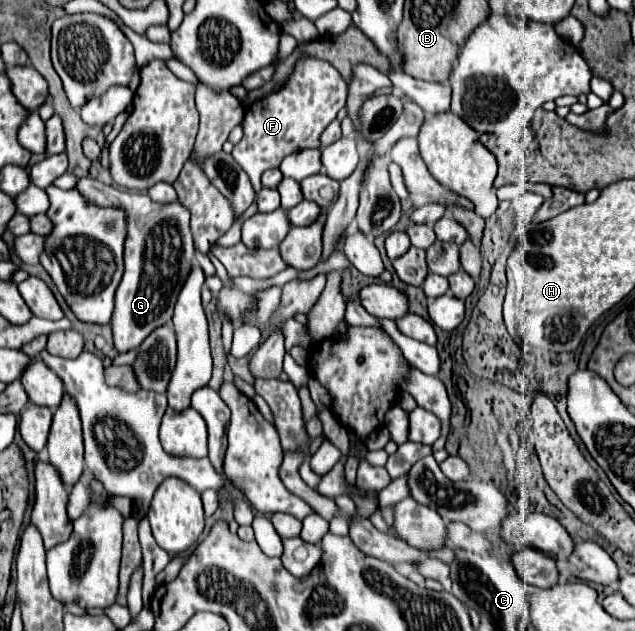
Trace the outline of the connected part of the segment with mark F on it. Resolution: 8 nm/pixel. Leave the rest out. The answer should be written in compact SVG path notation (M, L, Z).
M301 56L295 62L287 82L269 96L253 102L243 120L243 138L233 148L233 158L247 172L255 192L261 186L261 174L269 168L279 168L285 156L295 150L319 148L321 132L337 118L337 112L345 108L347 84L343 76L325 60L315 56Z

